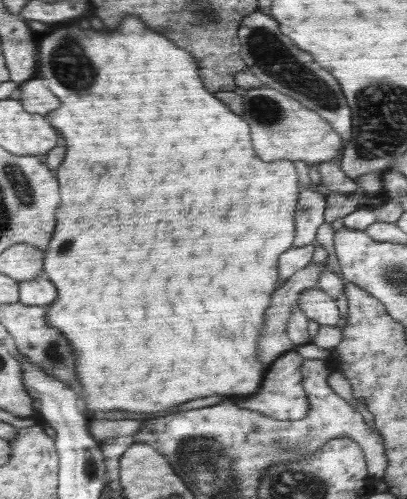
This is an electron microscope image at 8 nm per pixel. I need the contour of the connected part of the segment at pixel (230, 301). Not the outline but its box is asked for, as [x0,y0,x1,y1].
[37,16,301,417]

